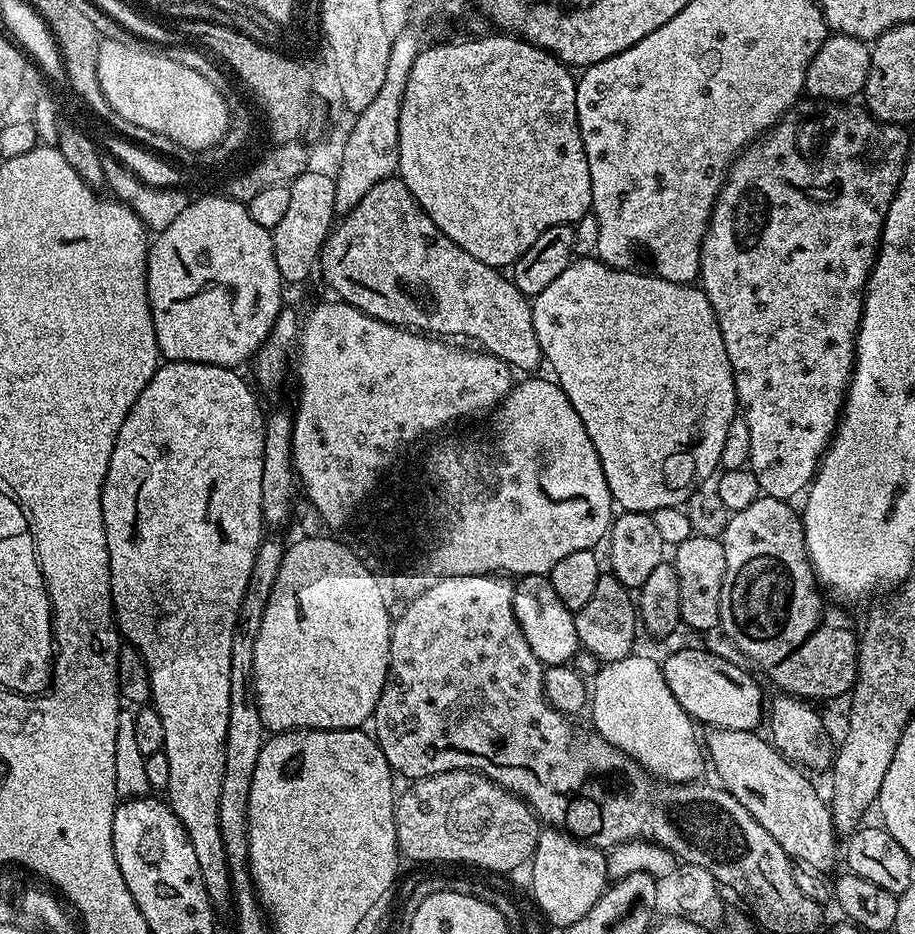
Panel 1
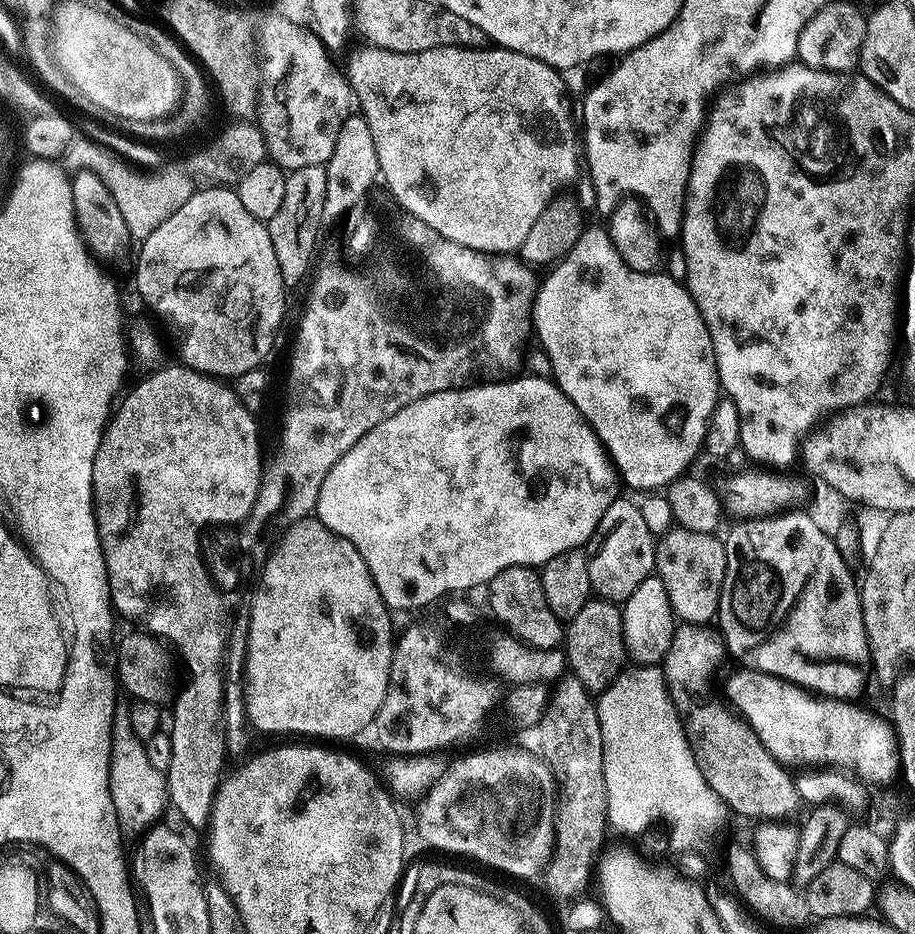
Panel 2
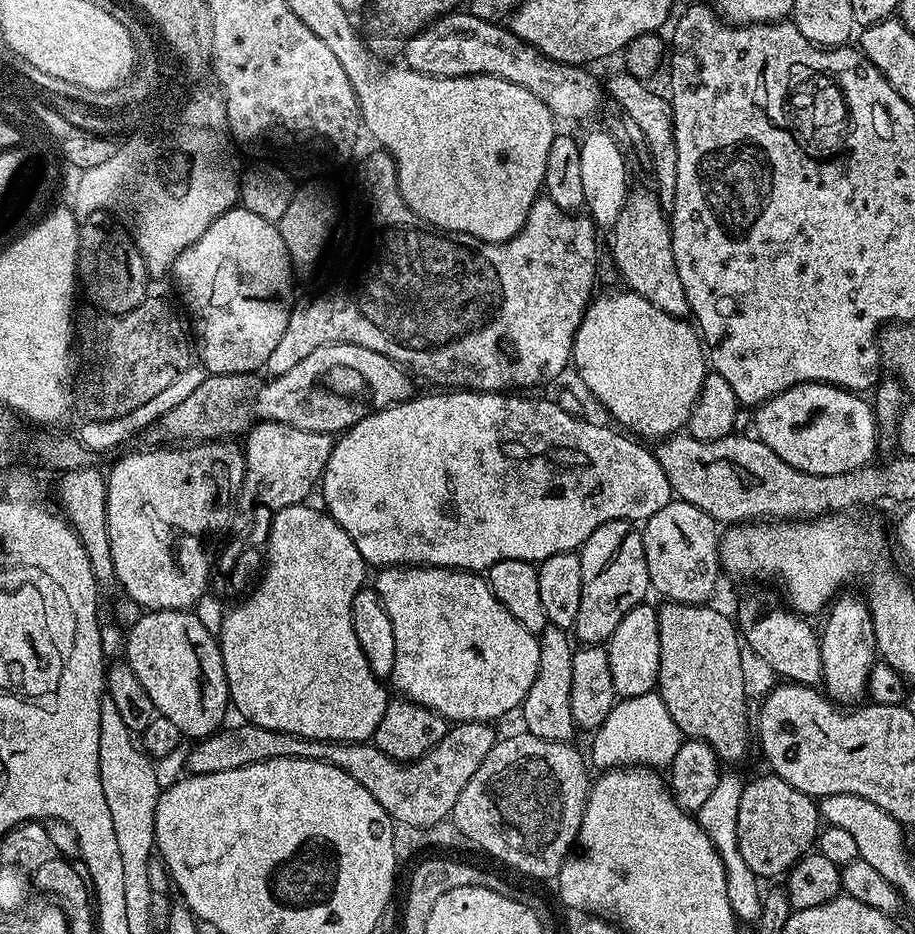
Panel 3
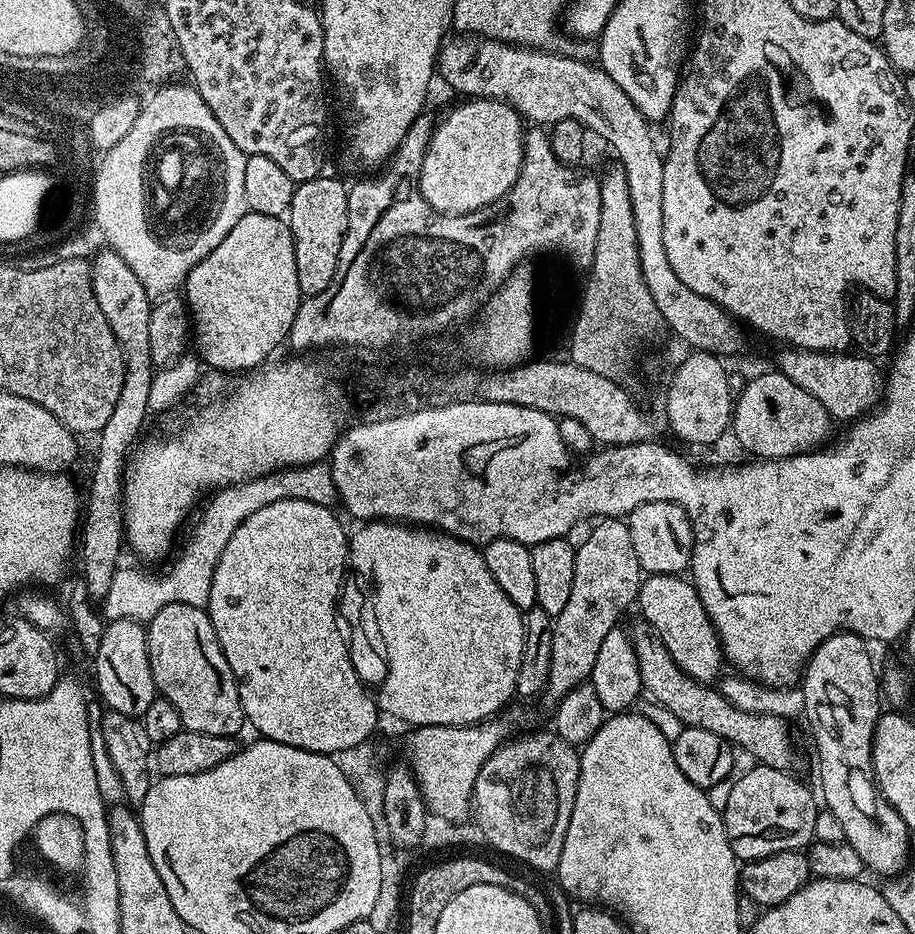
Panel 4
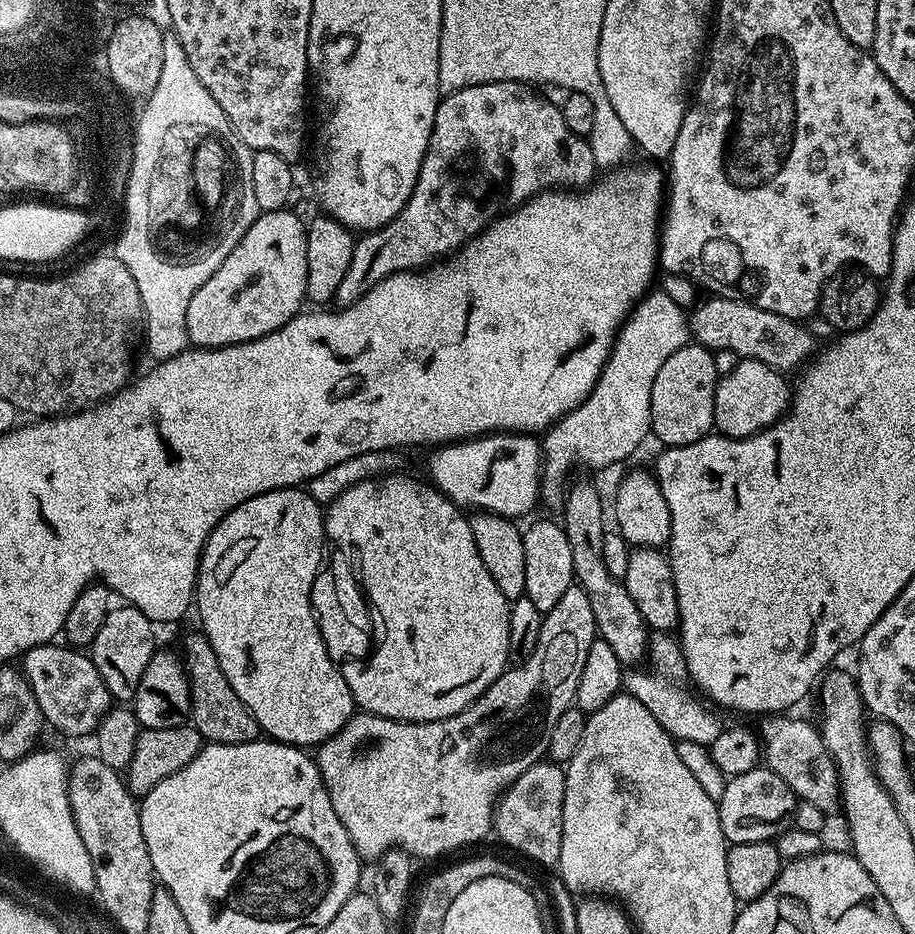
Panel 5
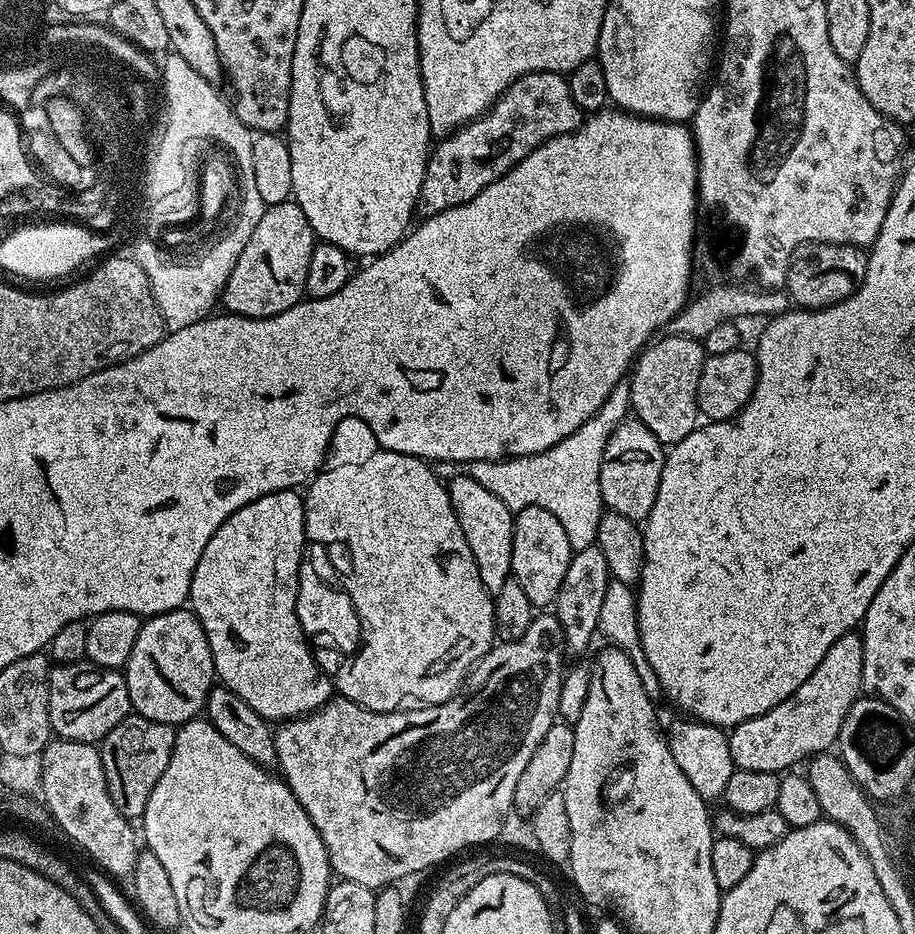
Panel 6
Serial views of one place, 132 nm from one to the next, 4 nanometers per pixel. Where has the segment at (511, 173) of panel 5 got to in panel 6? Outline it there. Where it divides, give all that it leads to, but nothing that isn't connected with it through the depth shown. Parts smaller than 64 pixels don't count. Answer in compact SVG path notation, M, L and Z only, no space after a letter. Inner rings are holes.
M559 71L531 72L517 80L478 119L445 136L431 149L420 187L419 211L425 217L470 202L490 182L502 178L544 141L575 132L582 123L580 108L570 98L570 86Z

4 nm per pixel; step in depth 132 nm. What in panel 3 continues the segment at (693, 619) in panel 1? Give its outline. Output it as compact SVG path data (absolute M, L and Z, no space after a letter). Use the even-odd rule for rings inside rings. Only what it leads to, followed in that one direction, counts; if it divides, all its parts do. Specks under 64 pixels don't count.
M672 498L666 506L662 506L653 516L643 521L642 535L648 583L653 593L661 592L663 599L673 604L703 604L711 601L712 591L715 590L720 576L722 577L722 569L718 524L710 514L698 510L698 506L690 506L690 502Z

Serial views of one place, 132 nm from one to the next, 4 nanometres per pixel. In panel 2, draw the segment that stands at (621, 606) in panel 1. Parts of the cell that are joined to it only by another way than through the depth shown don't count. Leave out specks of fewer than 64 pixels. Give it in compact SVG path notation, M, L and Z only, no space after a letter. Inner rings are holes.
M592 598L586 606L582 606L582 610L578 610L578 614L574 614L572 620L567 621L562 648L568 651L571 675L576 676L590 694L605 692L625 667L626 653L620 614L621 609L617 605Z

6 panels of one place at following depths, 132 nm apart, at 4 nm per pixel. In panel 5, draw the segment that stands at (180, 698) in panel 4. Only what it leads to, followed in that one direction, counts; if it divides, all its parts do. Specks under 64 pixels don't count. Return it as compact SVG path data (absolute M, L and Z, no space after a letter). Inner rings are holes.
M195 631L185 638L182 651L182 663L188 674L192 699L192 727L200 731L201 737L212 737L218 744L241 744L257 739L261 735L260 723L252 717L242 698L234 694L234 686L226 682L226 674L222 674L222 666L218 666L218 654L214 654L214 646L210 646L208 637L203 631Z

